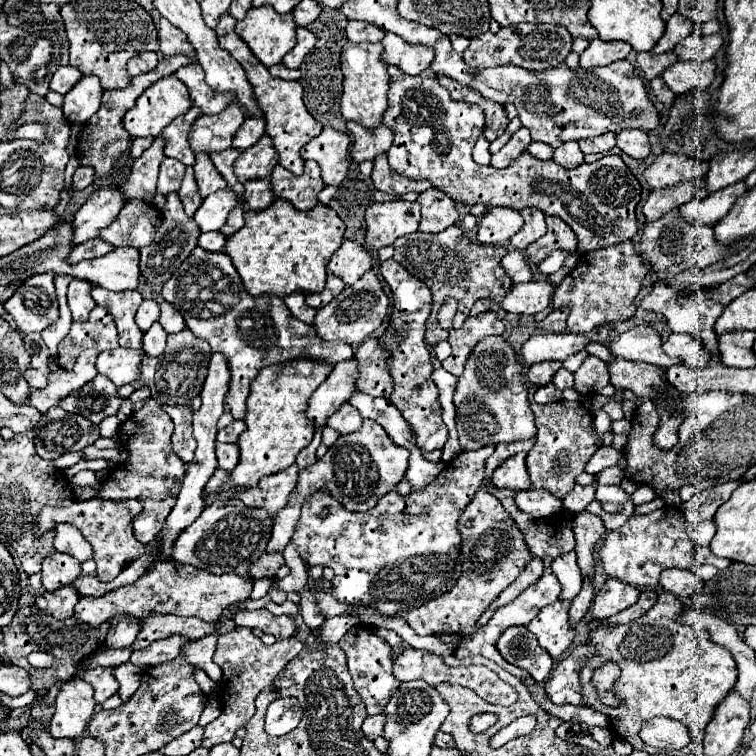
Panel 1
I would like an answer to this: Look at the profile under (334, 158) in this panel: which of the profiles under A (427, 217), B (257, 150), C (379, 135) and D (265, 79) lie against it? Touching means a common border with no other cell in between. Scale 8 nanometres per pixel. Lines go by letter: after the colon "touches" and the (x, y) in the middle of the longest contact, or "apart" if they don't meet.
A: apart
B: apart
C: touches (349, 142)
D: touches (308, 142)

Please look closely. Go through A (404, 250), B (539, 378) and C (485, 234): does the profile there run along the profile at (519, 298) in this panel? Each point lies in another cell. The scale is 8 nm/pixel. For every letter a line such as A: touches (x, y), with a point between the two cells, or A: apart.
A: touches (506, 294)
B: apart
C: apart

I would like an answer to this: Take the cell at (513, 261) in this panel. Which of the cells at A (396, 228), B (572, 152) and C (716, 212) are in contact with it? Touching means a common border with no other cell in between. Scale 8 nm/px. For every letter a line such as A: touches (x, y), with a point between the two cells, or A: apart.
A: apart
B: apart
C: apart

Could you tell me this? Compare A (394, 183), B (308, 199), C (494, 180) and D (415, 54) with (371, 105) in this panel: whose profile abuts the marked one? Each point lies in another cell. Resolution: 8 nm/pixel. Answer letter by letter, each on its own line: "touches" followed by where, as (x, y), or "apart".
A: apart
B: apart
C: touches (387, 94)
D: touches (380, 55)

